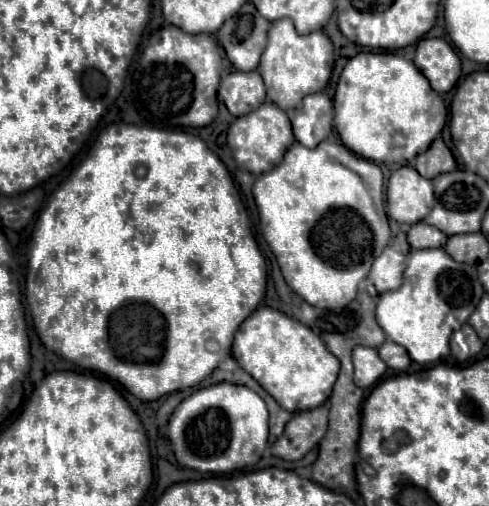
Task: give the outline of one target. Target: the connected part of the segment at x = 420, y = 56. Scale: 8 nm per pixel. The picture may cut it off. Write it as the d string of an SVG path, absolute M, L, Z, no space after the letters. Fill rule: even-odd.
M421 39L413 61L437 93L451 91L461 77L461 61L445 39Z

